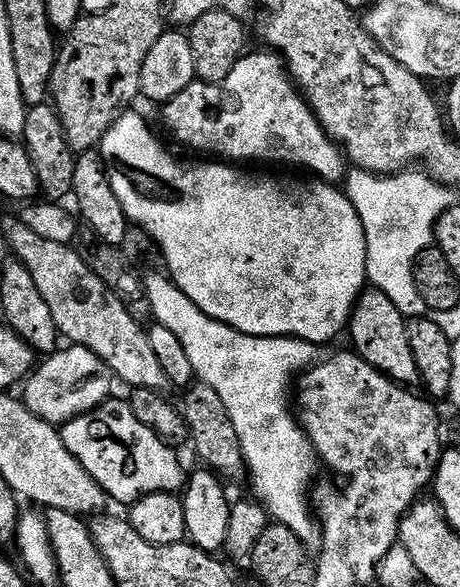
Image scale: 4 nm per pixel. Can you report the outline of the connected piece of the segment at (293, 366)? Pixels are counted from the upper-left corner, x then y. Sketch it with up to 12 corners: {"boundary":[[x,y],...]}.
{"boundary":[[148,274],[154,322],[237,429],[254,498],[294,532],[317,456],[289,406],[312,344],[241,333]]}

